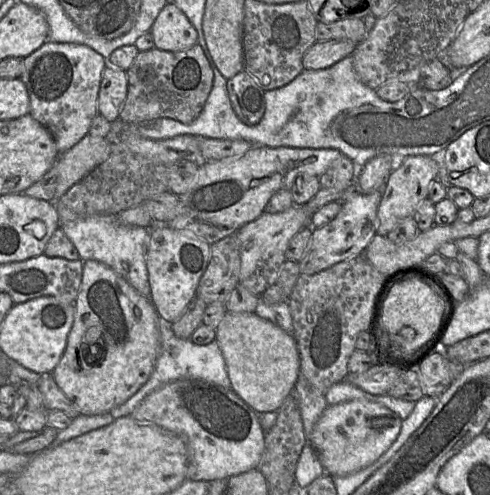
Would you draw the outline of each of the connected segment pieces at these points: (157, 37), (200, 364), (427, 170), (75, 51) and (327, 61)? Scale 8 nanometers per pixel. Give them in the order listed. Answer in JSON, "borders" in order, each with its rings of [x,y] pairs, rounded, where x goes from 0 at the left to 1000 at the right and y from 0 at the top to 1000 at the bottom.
{"borders":[[[[341,8],[318,34],[304,65],[314,97],[369,105],[402,87],[402,65],[378,28],[355,8]]],[[[322,636],[322,661],[327,691],[314,745],[304,766],[290,778],[280,792],[257,812],[224,828],[233,846],[265,840],[278,820],[304,796],[329,784],[337,776],[376,764],[412,766],[459,784],[471,784],[459,729],[451,705],[441,687],[420,697],[402,697],[388,685],[361,681],[351,667],[351,653]]],[[[865,313],[831,315],[810,327],[780,380],[769,424],[769,473],[788,477],[831,438],[843,436],[857,410],[871,400],[878,374],[894,362],[896,331],[890,319]]],[[[94,83],[80,99],[49,117],[43,162],[61,198],[61,232],[106,271],[120,309],[131,309],[171,279],[200,230],[198,202],[216,129],[214,119],[188,97],[153,87]]],[[[706,79],[645,83],[620,109],[616,133],[620,141],[653,141],[669,137],[727,101],[729,89]]]]}

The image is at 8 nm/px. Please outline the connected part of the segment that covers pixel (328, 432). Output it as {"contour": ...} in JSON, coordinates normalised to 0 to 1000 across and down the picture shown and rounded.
{"contour":[[[753,808],[671,818],[639,863],[633,895],[667,958],[702,962],[765,933],[812,881],[820,851],[788,820]]]}

